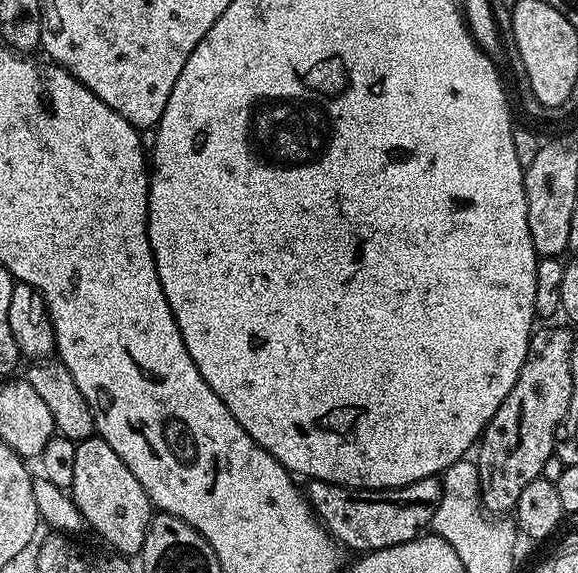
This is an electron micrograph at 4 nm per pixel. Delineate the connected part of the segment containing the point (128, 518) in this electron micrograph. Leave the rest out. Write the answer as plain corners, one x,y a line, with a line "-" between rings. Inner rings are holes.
97,437
83,439
77,444
72,485
68,490
80,509
85,526
91,527
104,542
111,543
115,552
126,557
134,557
141,552
150,524
152,504
140,481
132,477
132,469
112,453
112,445

